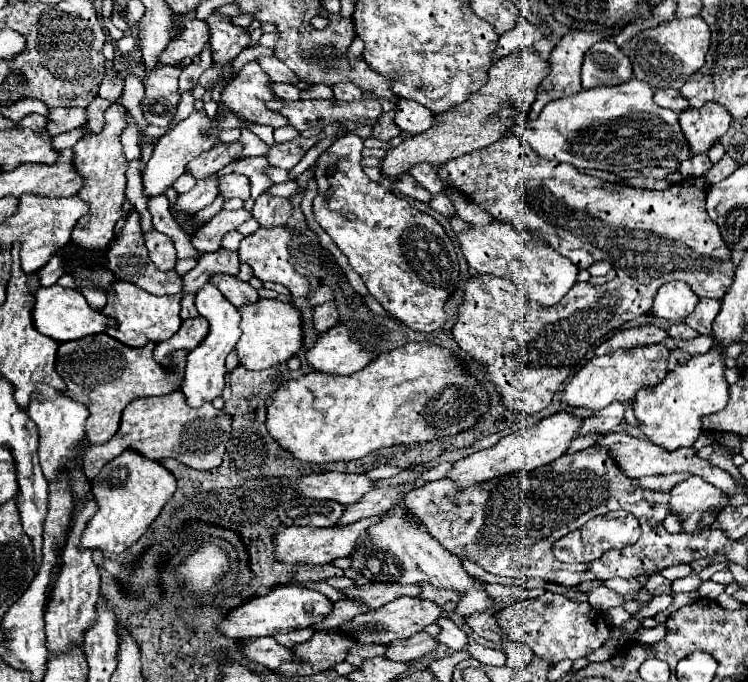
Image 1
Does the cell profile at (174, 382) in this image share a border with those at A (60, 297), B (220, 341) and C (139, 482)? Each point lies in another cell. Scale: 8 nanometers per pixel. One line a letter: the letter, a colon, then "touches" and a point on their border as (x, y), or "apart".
A: touches (82, 337)
B: touches (184, 370)
C: apart

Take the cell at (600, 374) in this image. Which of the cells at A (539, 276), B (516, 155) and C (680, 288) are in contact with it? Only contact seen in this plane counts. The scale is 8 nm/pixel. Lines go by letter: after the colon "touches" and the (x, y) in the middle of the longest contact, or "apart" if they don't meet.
A: apart
B: touches (571, 373)
C: apart

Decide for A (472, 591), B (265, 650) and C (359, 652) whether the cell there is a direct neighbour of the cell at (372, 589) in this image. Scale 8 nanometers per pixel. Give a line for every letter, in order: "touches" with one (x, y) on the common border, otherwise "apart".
A: touches (396, 582)
B: apart
C: apart

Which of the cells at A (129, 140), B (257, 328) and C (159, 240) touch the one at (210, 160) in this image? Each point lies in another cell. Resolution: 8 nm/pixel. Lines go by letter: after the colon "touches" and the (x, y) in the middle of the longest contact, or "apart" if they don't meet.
A: apart
B: apart
C: apart

